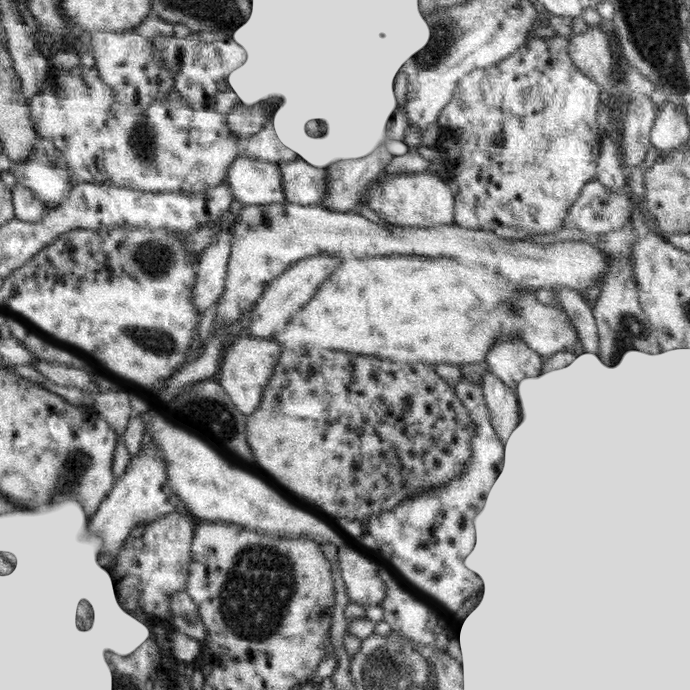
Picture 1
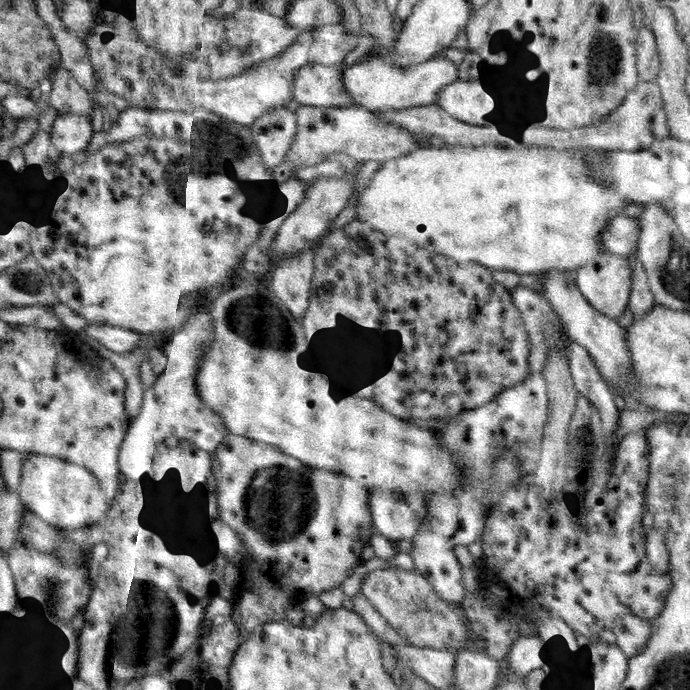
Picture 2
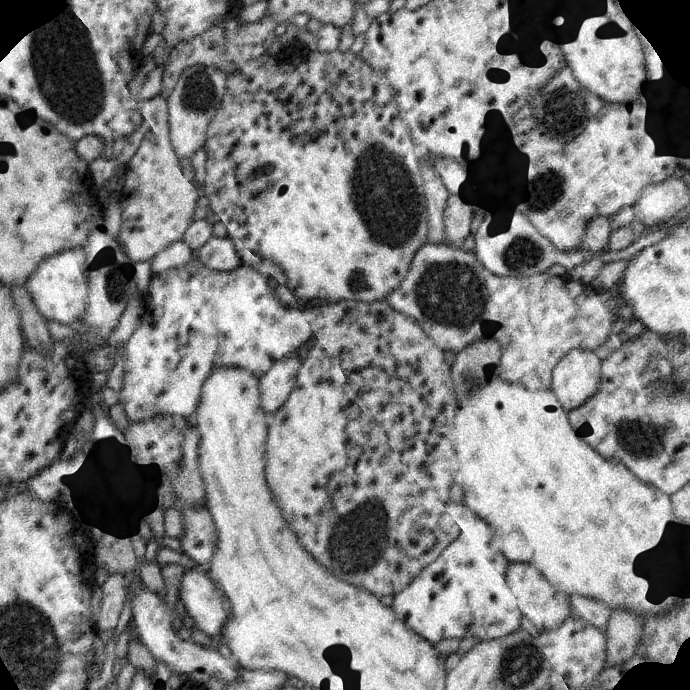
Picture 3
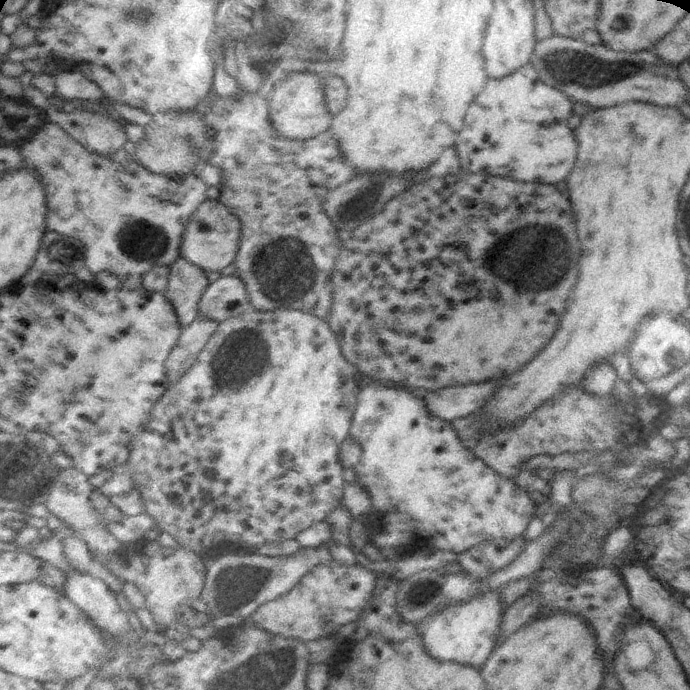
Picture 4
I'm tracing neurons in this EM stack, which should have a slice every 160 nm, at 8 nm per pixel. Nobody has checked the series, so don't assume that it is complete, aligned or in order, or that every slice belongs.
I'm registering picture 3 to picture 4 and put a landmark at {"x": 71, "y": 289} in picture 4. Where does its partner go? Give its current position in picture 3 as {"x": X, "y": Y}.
{"x": 536, "y": 104}

